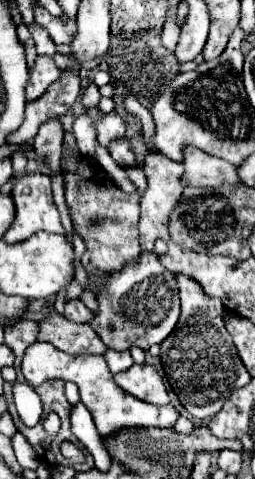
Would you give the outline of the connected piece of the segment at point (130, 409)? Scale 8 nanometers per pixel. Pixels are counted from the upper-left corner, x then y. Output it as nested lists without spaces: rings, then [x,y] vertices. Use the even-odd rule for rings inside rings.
[[[34,342],[24,354],[22,374],[30,386],[38,386],[50,378],[74,382],[80,392],[80,402],[90,410],[96,430],[102,438],[114,436],[116,432],[126,430],[126,428],[150,428],[150,426],[168,428],[178,418],[178,412],[172,404],[152,406],[152,404],[140,402],[138,398],[132,398],[132,394],[120,390],[120,386],[116,386],[116,382],[112,378],[112,372],[108,370],[104,356],[72,356],[72,354],[56,350],[48,342]]]

